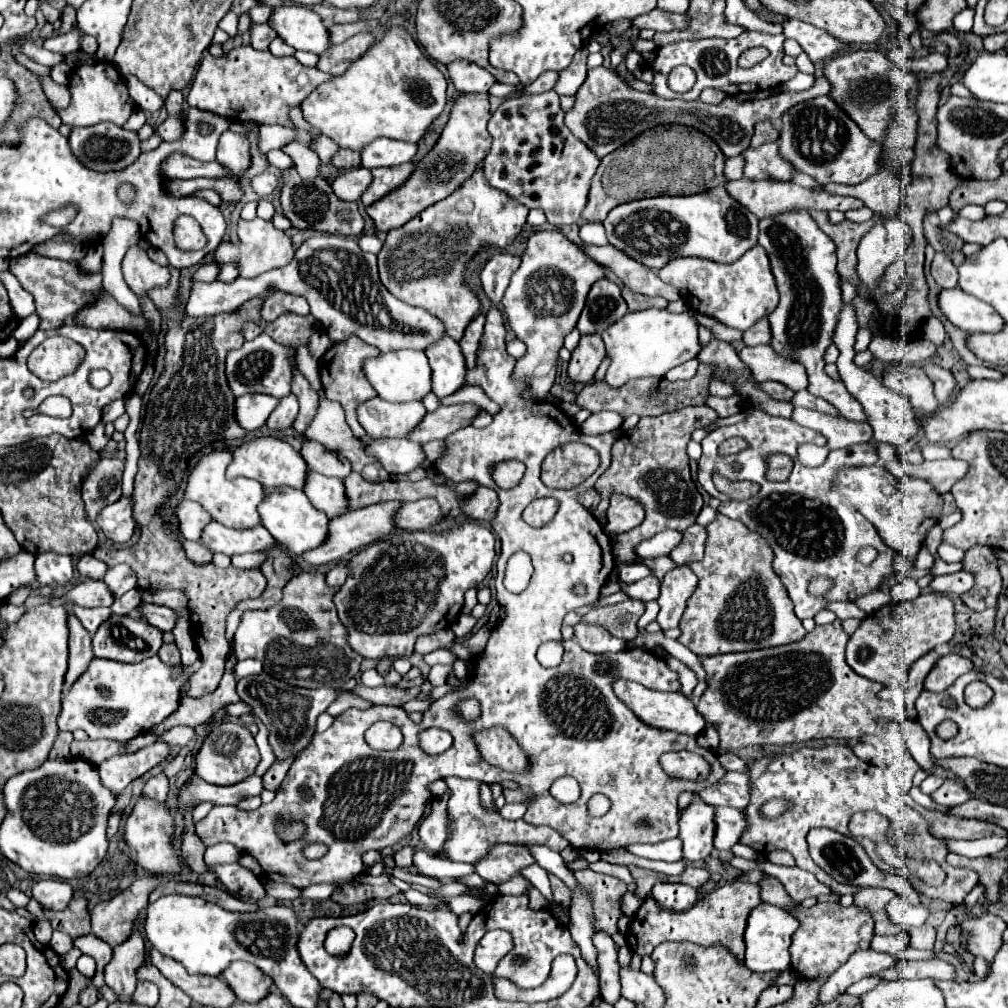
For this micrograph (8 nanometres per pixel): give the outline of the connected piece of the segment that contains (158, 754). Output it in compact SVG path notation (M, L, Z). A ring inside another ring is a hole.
M156 741L150 747L140 749L138 753L132 755L122 755L122 757L112 757L100 763L98 773L100 781L104 787L108 787L114 795L122 793L126 785L138 777L142 777L146 771L156 767L158 763L166 761L170 757L172 749L168 743Z

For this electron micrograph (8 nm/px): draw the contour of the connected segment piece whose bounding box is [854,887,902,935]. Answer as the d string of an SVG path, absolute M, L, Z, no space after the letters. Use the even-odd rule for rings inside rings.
M864 887L862 893L858 893L854 897L854 903L856 907L862 905L862 909L870 911L872 913L872 919L874 919L874 931L876 935L892 935L892 933L898 933L902 931L902 927L890 923L888 915L886 915L886 903L894 897L894 893L890 889L880 889L880 887Z

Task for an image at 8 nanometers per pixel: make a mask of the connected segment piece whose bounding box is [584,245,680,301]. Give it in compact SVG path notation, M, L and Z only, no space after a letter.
M584 245L584 253L590 259L598 261L600 265L606 265L608 269L612 269L622 279L622 283L636 293L658 295L668 301L674 301L674 297L680 297L678 289L662 283L654 269L626 257L626 253L622 253L620 249L616 249L612 245L602 245L602 247Z

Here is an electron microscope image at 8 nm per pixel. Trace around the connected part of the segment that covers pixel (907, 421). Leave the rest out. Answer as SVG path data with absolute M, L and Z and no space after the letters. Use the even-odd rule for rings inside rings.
M844 303L844 309L842 309L840 321L838 321L838 331L834 335L834 343L840 349L840 357L836 361L838 373L840 373L846 389L862 403L862 407L864 407L864 411L868 415L868 423L874 429L874 439L892 443L894 447L900 447L902 443L912 439L916 435L916 431L918 431L918 425L914 421L914 411L912 411L912 407L910 407L906 397L902 397L900 393L894 393L892 389L884 387L882 381L876 379L872 373L868 373L866 369L854 365L856 331L858 331L858 323L856 323L856 315L854 315L854 307L850 303Z

